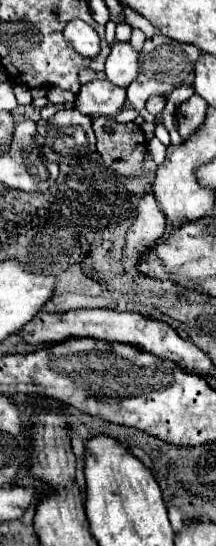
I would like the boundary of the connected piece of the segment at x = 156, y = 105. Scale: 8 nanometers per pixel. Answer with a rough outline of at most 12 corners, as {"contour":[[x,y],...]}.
{"contour":[[154,96],[146,102],[146,110],[162,114],[166,96]]}

